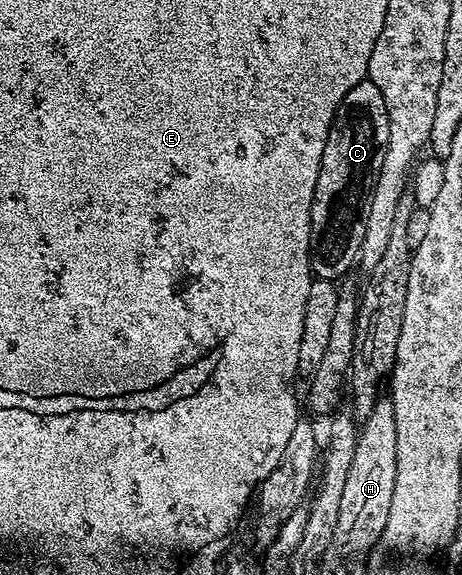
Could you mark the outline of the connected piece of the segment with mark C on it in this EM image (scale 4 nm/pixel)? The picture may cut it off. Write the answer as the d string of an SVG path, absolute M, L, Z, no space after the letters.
M365 78L357 85L353 85L353 89L349 89L349 93L345 93L345 97L335 114L335 120L331 123L329 137L325 141L325 153L321 157L321 169L317 173L317 185L315 186L315 196L311 206L311 274L314 278L339 281L339 278L351 266L356 266L359 250L361 249L361 241L365 241L365 221L369 221L369 205L373 201L373 185L377 185L377 173L381 173L381 165L385 162L385 149L388 145L389 113L385 109L385 97L381 97L381 89L377 89L377 85L373 85L371 79Z

